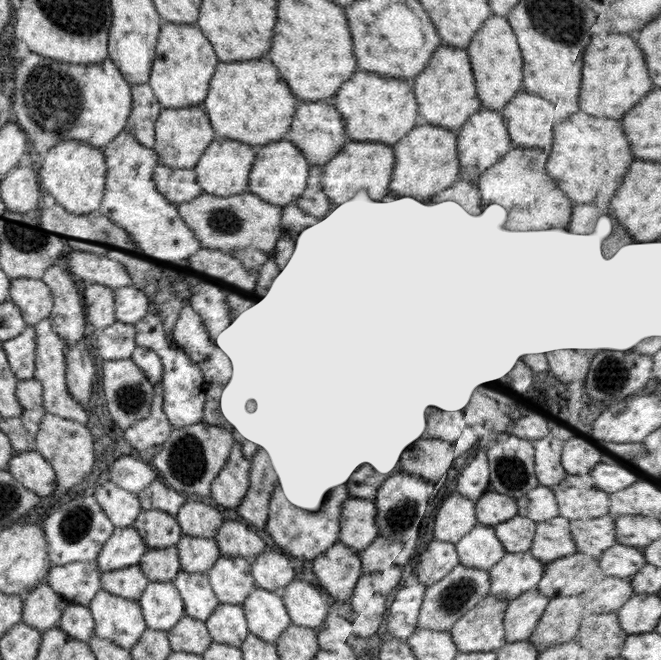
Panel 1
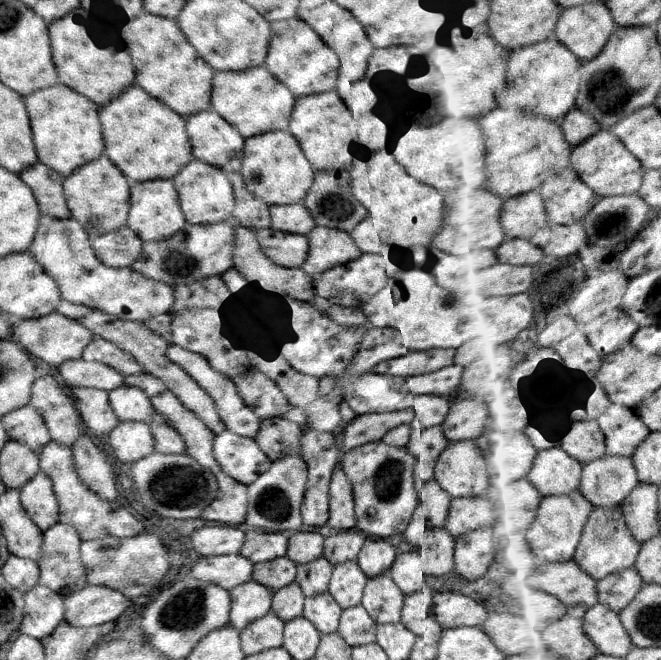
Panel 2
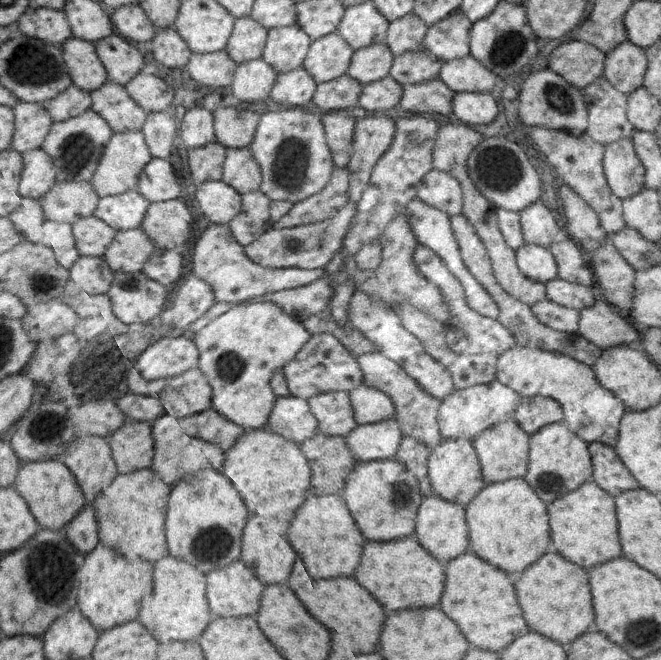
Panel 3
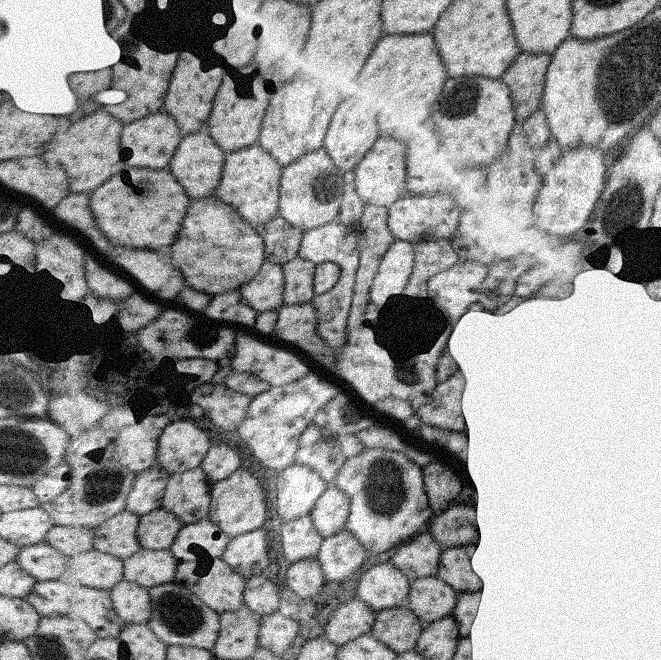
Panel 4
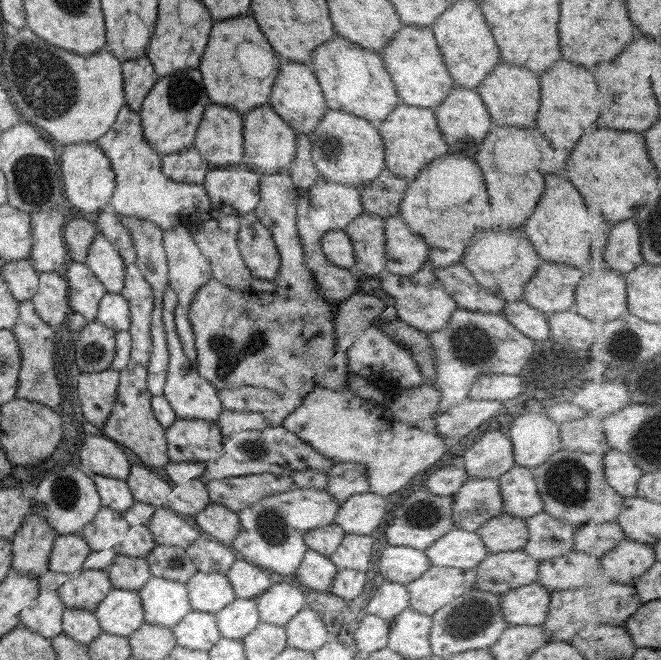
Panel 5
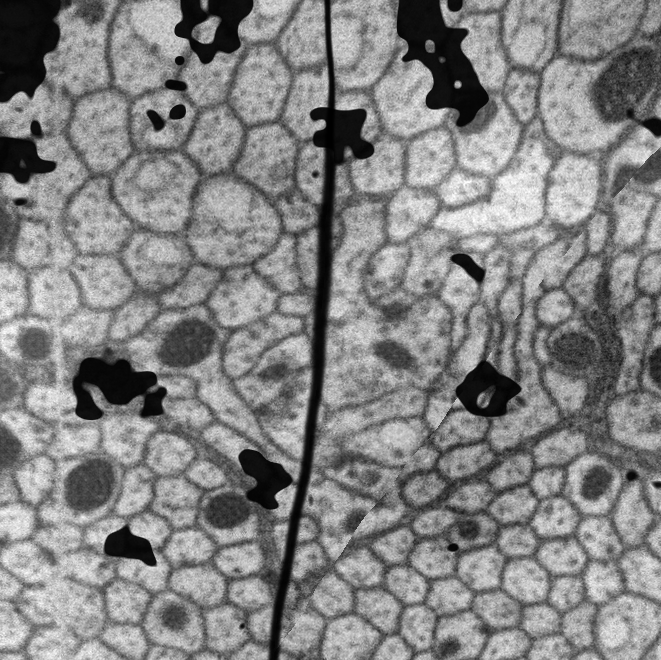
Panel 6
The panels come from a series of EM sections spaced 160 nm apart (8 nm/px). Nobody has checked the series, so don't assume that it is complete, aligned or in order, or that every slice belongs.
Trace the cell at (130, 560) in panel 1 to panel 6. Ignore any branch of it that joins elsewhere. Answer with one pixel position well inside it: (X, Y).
(557, 518)

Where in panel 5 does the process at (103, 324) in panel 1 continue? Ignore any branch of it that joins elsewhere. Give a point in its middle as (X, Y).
(84, 291)

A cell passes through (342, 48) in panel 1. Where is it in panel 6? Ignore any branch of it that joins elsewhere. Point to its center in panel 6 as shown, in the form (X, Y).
(370, 45)

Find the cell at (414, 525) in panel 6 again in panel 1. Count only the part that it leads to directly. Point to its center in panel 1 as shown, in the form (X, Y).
(232, 539)

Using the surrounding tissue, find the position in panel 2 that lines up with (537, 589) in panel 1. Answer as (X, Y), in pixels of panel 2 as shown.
(639, 491)

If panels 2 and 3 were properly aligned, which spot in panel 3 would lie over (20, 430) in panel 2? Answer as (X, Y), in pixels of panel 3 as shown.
(638, 246)

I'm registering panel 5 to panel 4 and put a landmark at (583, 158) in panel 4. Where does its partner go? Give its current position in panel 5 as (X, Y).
(82, 147)

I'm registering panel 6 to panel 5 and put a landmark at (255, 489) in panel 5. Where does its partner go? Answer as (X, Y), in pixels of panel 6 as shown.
(361, 483)

